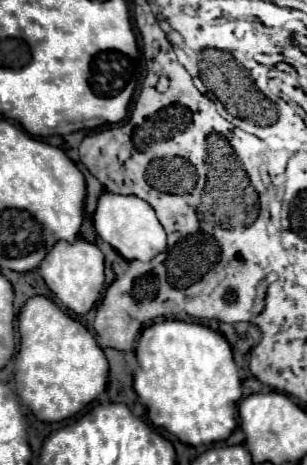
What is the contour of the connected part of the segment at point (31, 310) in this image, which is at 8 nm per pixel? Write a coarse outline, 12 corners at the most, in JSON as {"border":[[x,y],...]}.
{"border":[[50,298],[20,316],[16,390],[42,422],[96,400],[108,360]]}

